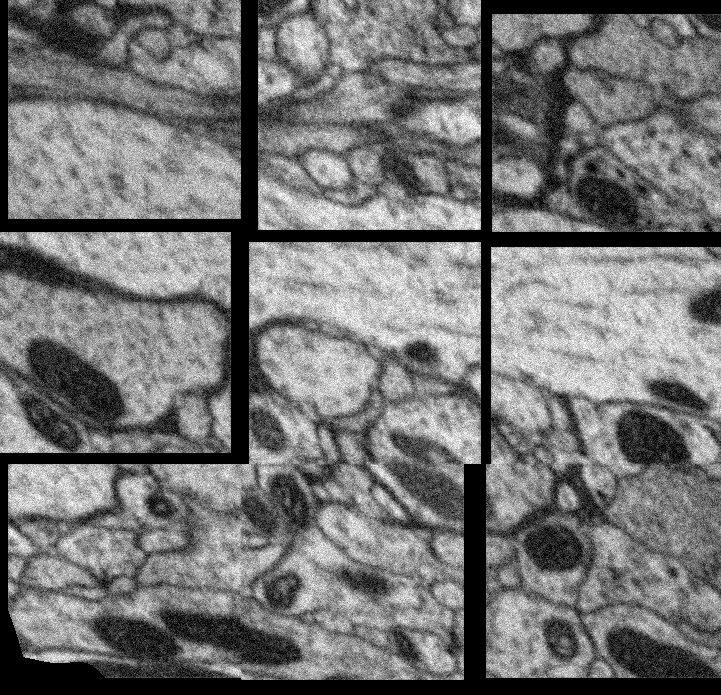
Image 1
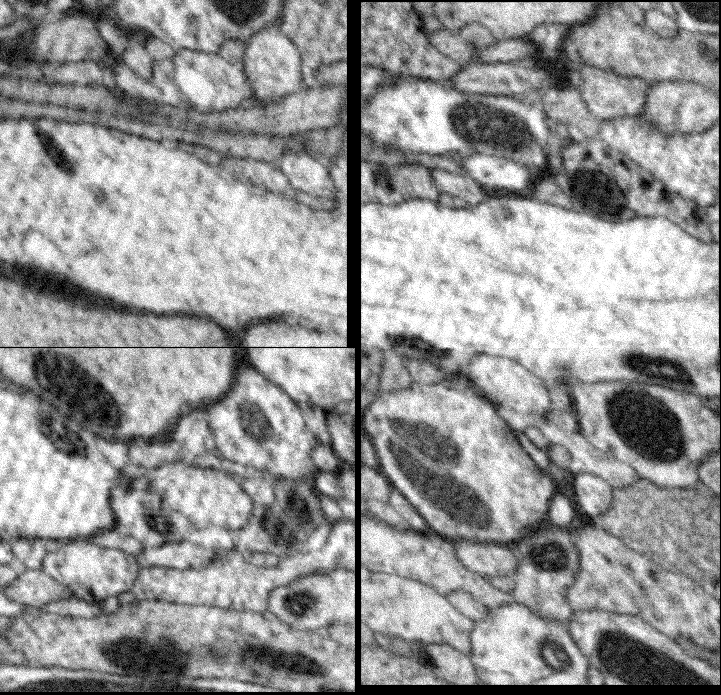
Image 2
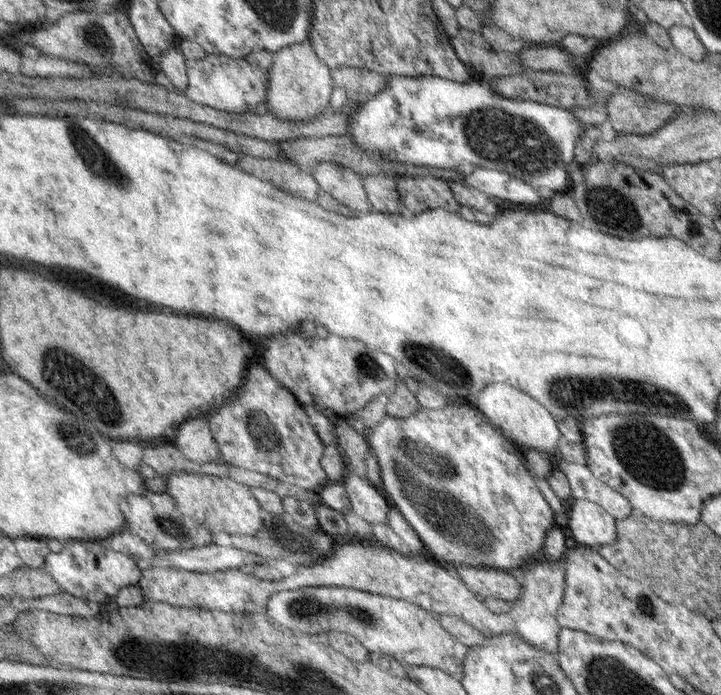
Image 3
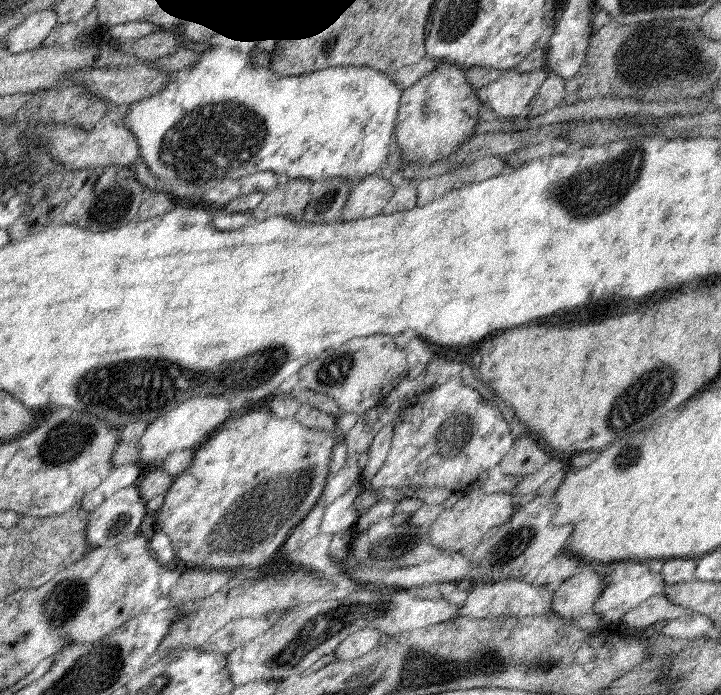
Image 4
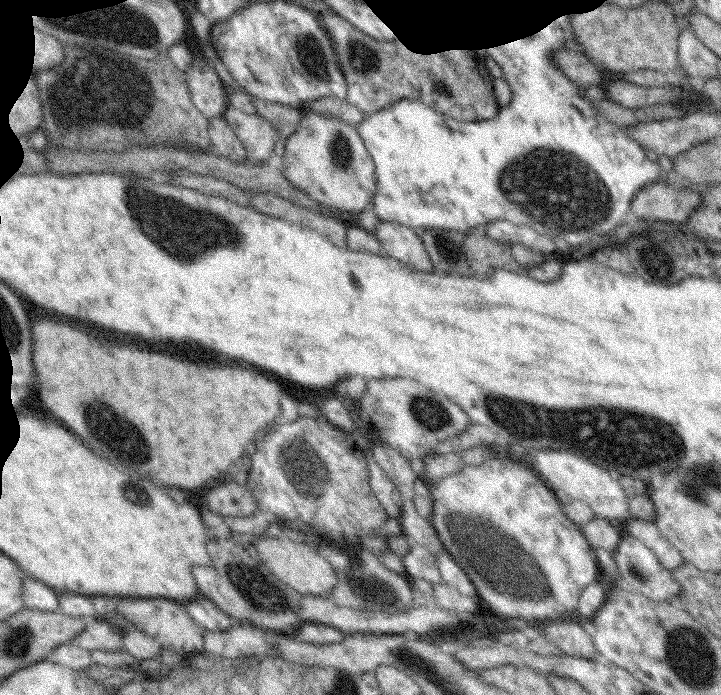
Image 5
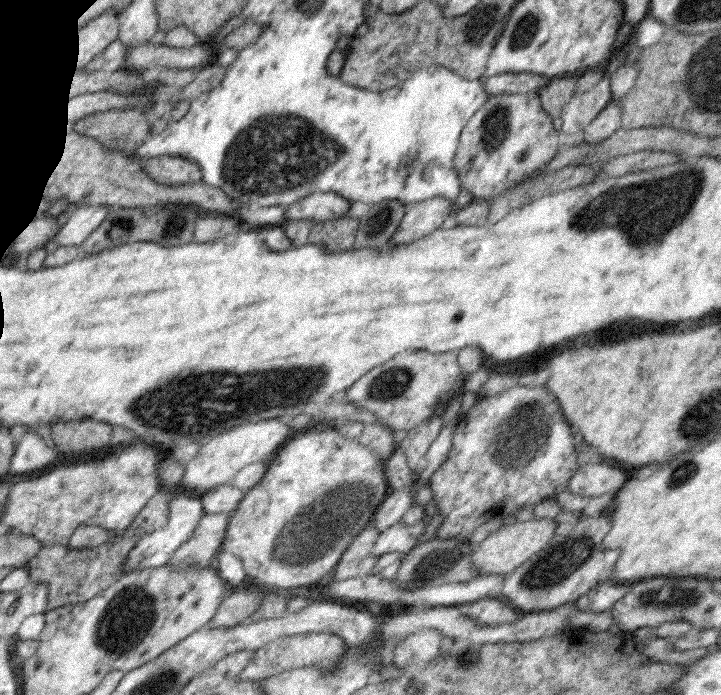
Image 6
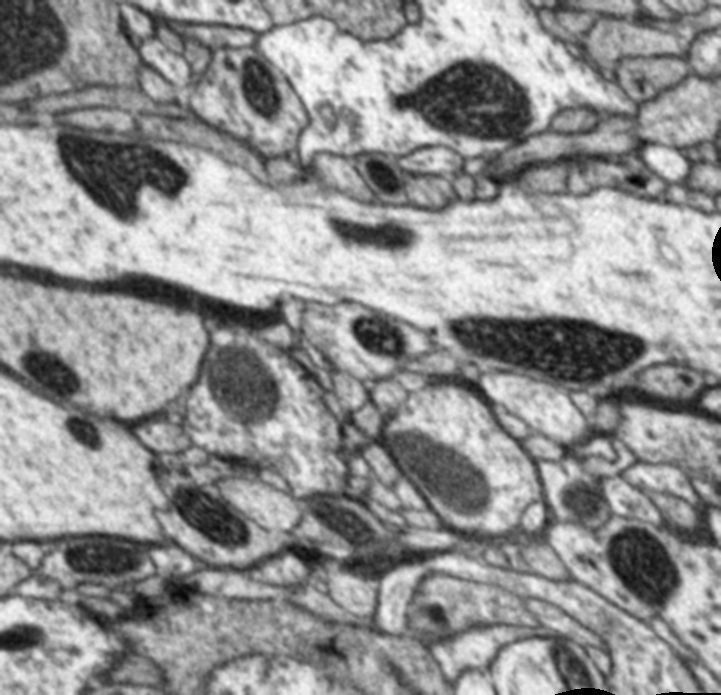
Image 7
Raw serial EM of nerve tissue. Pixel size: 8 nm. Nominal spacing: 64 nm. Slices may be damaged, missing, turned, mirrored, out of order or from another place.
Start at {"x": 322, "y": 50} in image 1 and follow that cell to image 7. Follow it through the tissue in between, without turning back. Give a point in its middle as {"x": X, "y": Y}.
{"x": 241, "y": 92}

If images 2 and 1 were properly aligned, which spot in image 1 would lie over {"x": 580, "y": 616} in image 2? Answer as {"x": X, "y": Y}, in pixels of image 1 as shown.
{"x": 586, "y": 610}

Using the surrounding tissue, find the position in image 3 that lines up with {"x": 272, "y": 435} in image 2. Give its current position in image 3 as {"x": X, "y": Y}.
{"x": 276, "y": 439}

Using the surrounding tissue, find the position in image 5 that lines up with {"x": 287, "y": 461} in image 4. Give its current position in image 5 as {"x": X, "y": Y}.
{"x": 469, "y": 503}

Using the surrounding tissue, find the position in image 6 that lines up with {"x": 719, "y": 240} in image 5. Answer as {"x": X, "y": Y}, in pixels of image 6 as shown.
{"x": 114, "y": 197}

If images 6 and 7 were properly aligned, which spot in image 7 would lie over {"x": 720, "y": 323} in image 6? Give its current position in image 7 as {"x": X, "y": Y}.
{"x": 37, "y": 279}

